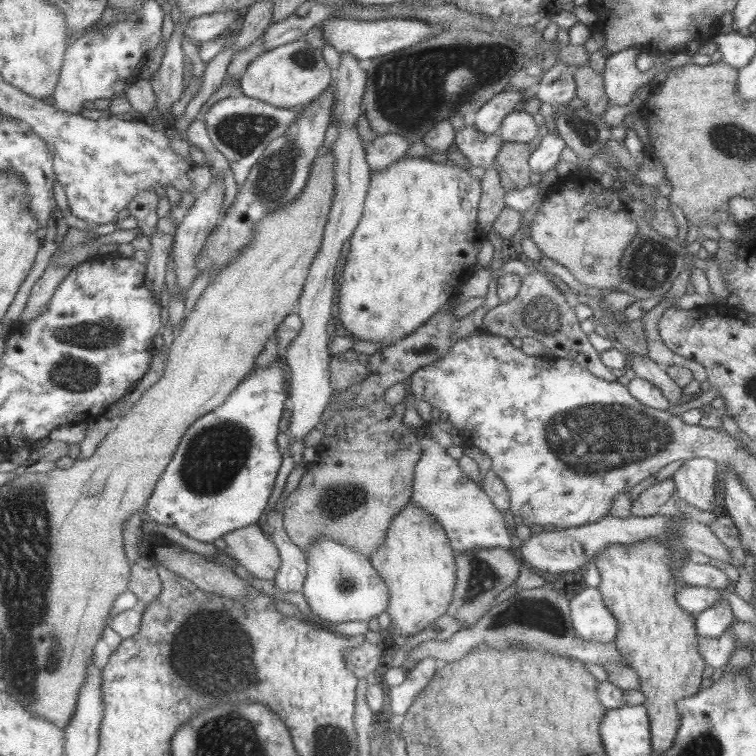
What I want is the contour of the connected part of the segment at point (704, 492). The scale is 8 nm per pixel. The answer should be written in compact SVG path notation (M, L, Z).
M690 458L682 461L672 478L675 496L699 510L711 512L713 480L720 476L717 464L709 459Z

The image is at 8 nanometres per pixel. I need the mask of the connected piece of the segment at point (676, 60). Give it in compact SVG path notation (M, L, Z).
M629 46L625 50L610 53L605 58L601 76L610 105L625 106L629 104L635 89L652 84L651 78L657 72L691 63L690 56L683 52L676 52L665 63L653 65L645 71L638 71L634 63L637 54L636 47Z

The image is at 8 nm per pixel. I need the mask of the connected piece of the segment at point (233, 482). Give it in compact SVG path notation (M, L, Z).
M287 358L268 368L255 366L223 406L192 424L145 506L147 520L176 526L187 536L208 543L257 523L283 464L277 436L291 392L283 378L285 364L289 366Z

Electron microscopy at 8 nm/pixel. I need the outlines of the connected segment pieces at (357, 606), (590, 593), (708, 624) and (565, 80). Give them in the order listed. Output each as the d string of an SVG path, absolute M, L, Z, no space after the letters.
M328 536L318 538L310 546L308 578L303 590L312 611L321 619L335 624L377 618L389 608L392 598L389 585L381 579L380 571L373 566L368 555Z
M585 586L581 592L574 595L568 601L568 607L570 608L570 621L573 630L581 640L600 642L601 644L606 644L614 640L617 625L615 624L613 615L605 608L597 588Z
M729 590L719 591L721 591L721 598L715 604L695 615L696 634L703 639L721 636L730 625L730 622L734 620L725 597Z
M558 61L537 83L535 99L552 107L567 104L576 97L576 86L572 77L572 68Z

